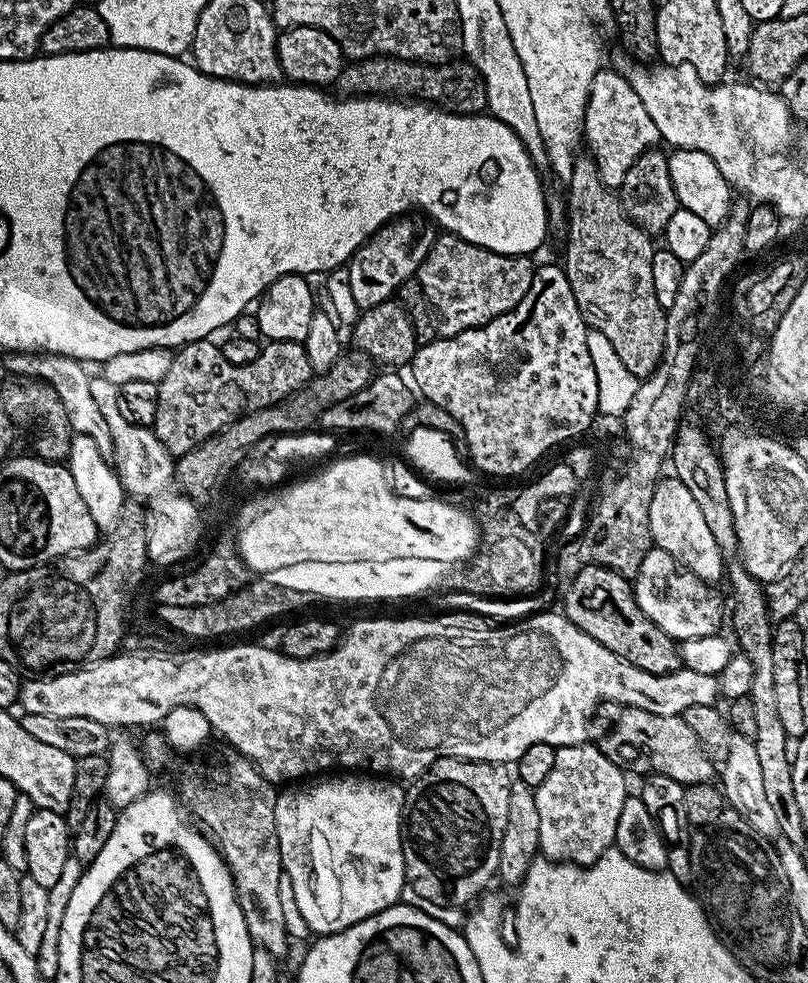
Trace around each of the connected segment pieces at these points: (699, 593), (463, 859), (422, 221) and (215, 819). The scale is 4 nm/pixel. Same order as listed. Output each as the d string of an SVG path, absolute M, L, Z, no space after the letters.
M651 547L634 577L633 592L636 604L655 625L673 640L710 637L721 631L722 618L726 616L726 604L705 580L693 572L683 570L668 551Z
M446 756L433 762L425 772L415 777L409 783L412 785L407 785L400 826L404 879L407 887L413 888L425 900L425 905L437 904L440 908L460 908L468 903L471 905L485 891L483 888L491 882L492 876L494 880L499 873L500 847L502 834L506 830L506 814L510 810L510 786L513 781L508 772L509 769L502 764L486 764L483 760L457 760L454 756Z
M405 214L384 224L360 247L346 267L350 276L350 293L360 310L378 306L397 295L402 282L413 279L426 254L434 246L438 229L433 221L420 214Z
M231 746L225 749L209 764L186 765L180 772L178 796L183 807L192 811L191 819L212 841L230 870L238 906L242 910L242 918L246 918L246 930L253 945L268 951L272 957L281 958L288 952L290 937L278 892L279 879L284 875L274 826L278 792L272 781L267 780L241 752Z

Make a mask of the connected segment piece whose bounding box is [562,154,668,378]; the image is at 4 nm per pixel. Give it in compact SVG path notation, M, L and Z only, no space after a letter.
M580 154L573 159L572 172L566 178L568 184L568 249L564 252L564 260L562 259L562 267L568 281L570 282L570 290L574 290L574 298L578 302L581 314L584 315L584 322L589 329L601 332L610 340L610 345L614 346L614 353L622 360L622 364L626 366L626 370L630 370L632 374L639 378L647 378L655 372L656 367L664 359L664 343L666 342L666 322L668 317L666 309L658 302L658 294L654 290L654 247L653 237L644 232L644 230L633 220L628 219L627 213L624 212L623 206L620 204L620 197L613 189L608 188L598 174L598 166L591 155Z

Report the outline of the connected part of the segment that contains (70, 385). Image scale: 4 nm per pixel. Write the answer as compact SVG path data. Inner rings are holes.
M11 352L7 353L3 359L5 366L13 371L11 372L13 375L34 377L45 384L50 384L56 397L59 398L60 405L63 406L64 415L73 433L94 439L98 450L104 457L112 456L113 438L110 428L106 426L106 420L102 417L102 412L98 410L97 402L91 397L91 375L86 372L85 368L87 367L81 361L64 355L34 352Z

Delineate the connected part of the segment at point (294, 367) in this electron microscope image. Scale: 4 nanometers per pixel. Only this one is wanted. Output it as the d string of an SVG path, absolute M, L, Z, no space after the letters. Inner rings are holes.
M211 339L195 340L192 344L185 344L175 349L170 370L166 370L166 378L160 380L158 390L158 414L154 431L162 442L162 446L173 457L185 456L191 448L197 448L204 440L210 439L216 432L259 408L271 404L280 404L288 396L294 395L300 388L306 387L314 373L310 366L310 358L306 358L303 343L298 340L273 340L261 347L258 358L246 366L234 366L226 362L224 349L219 343L211 344Z

